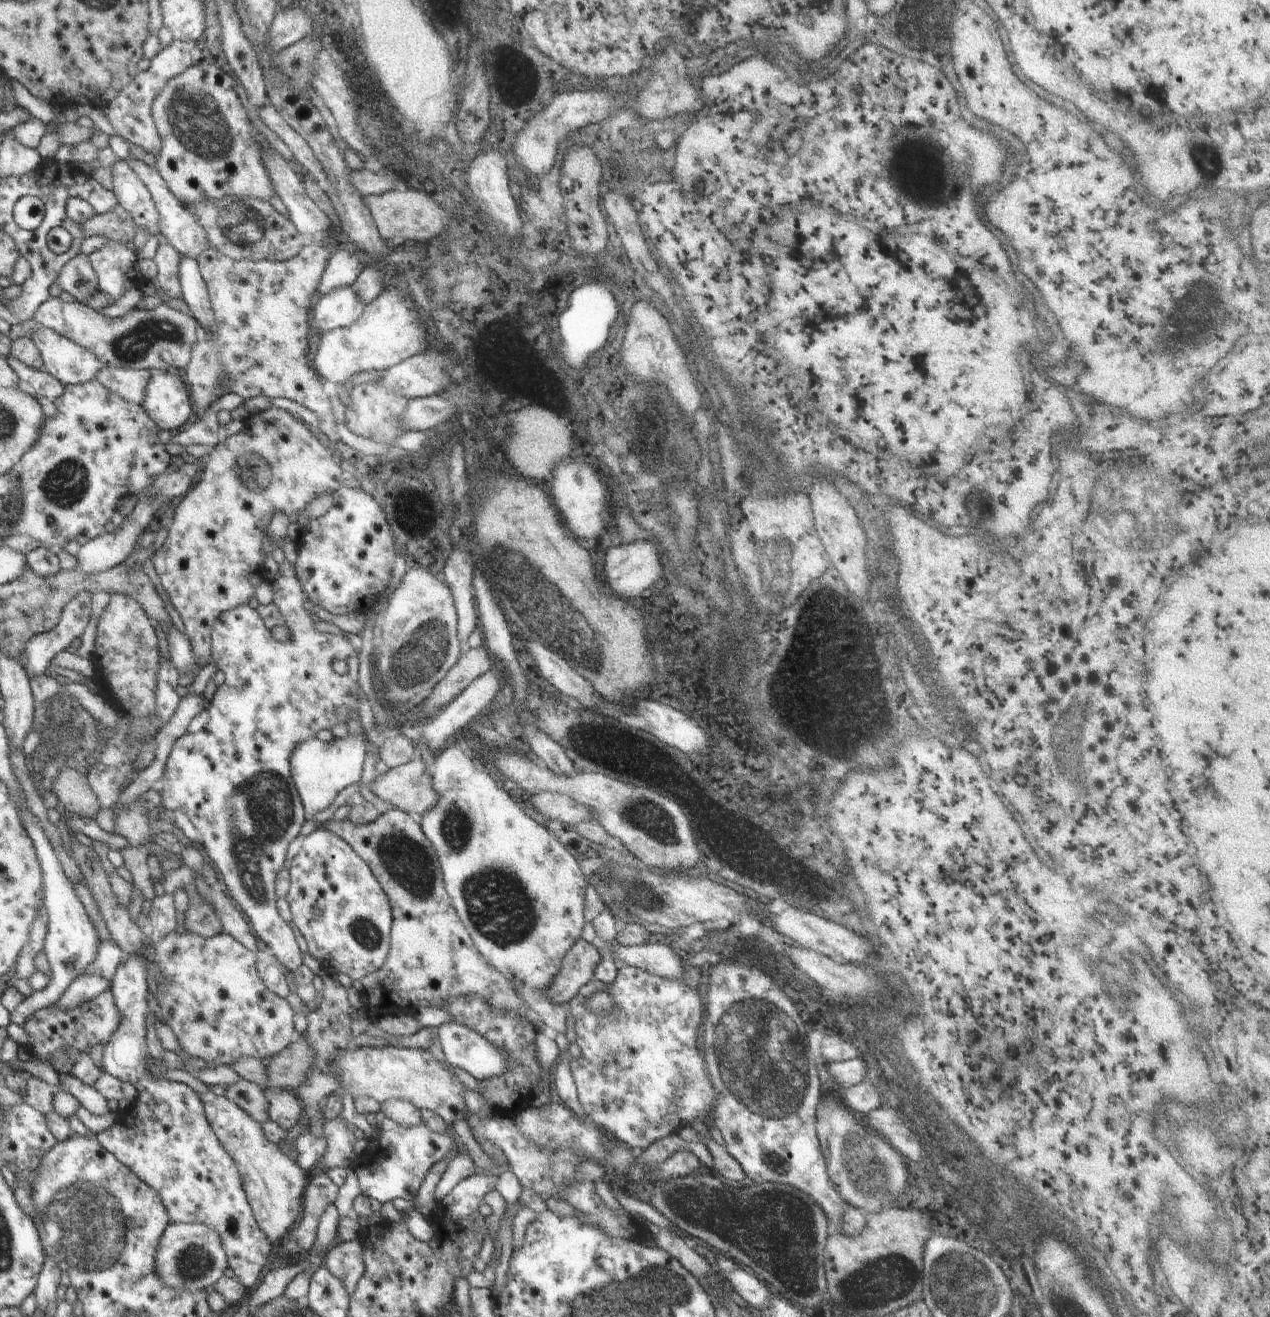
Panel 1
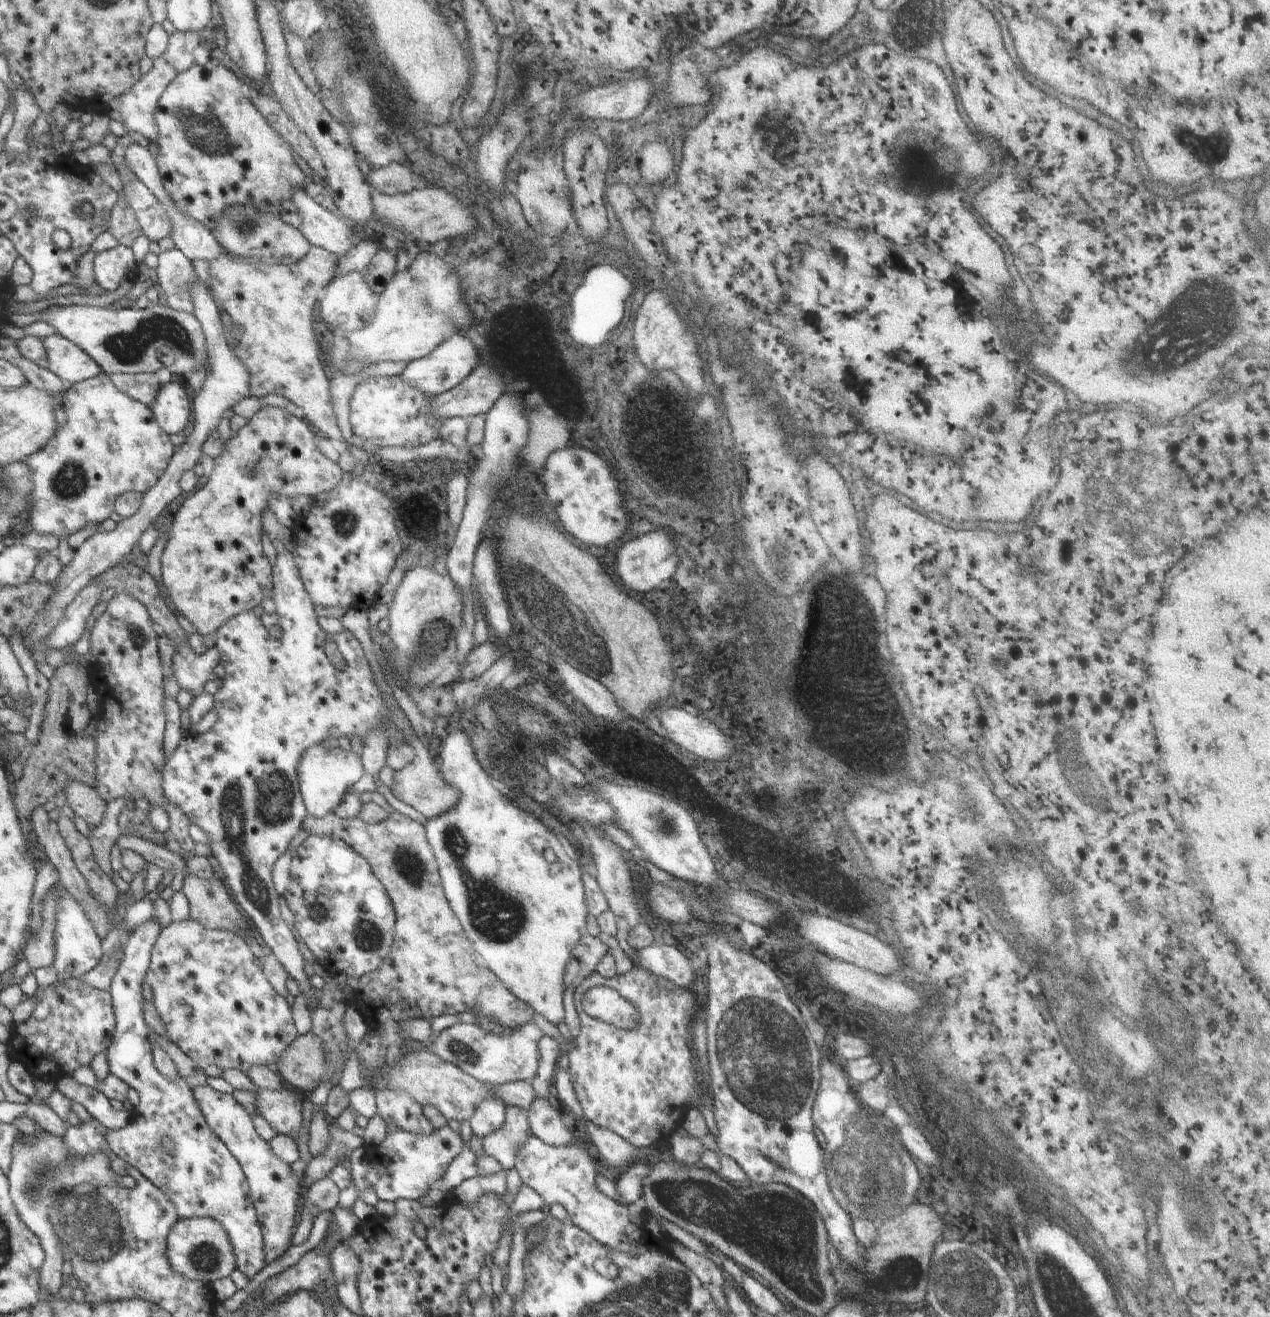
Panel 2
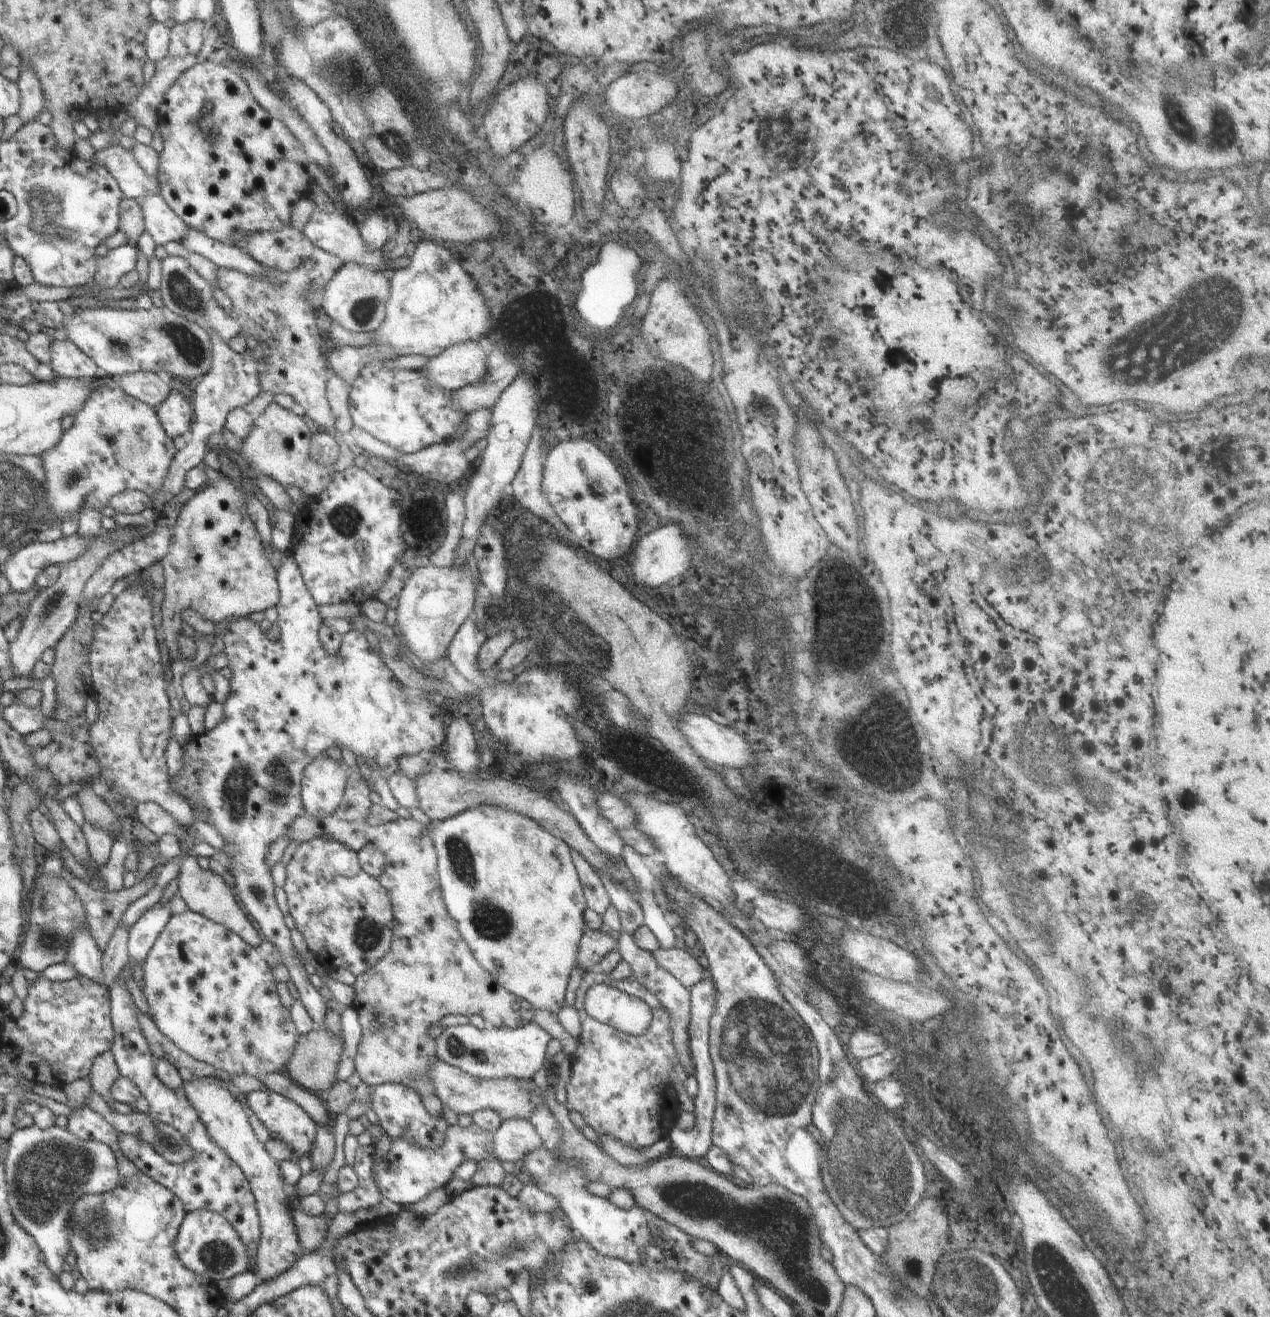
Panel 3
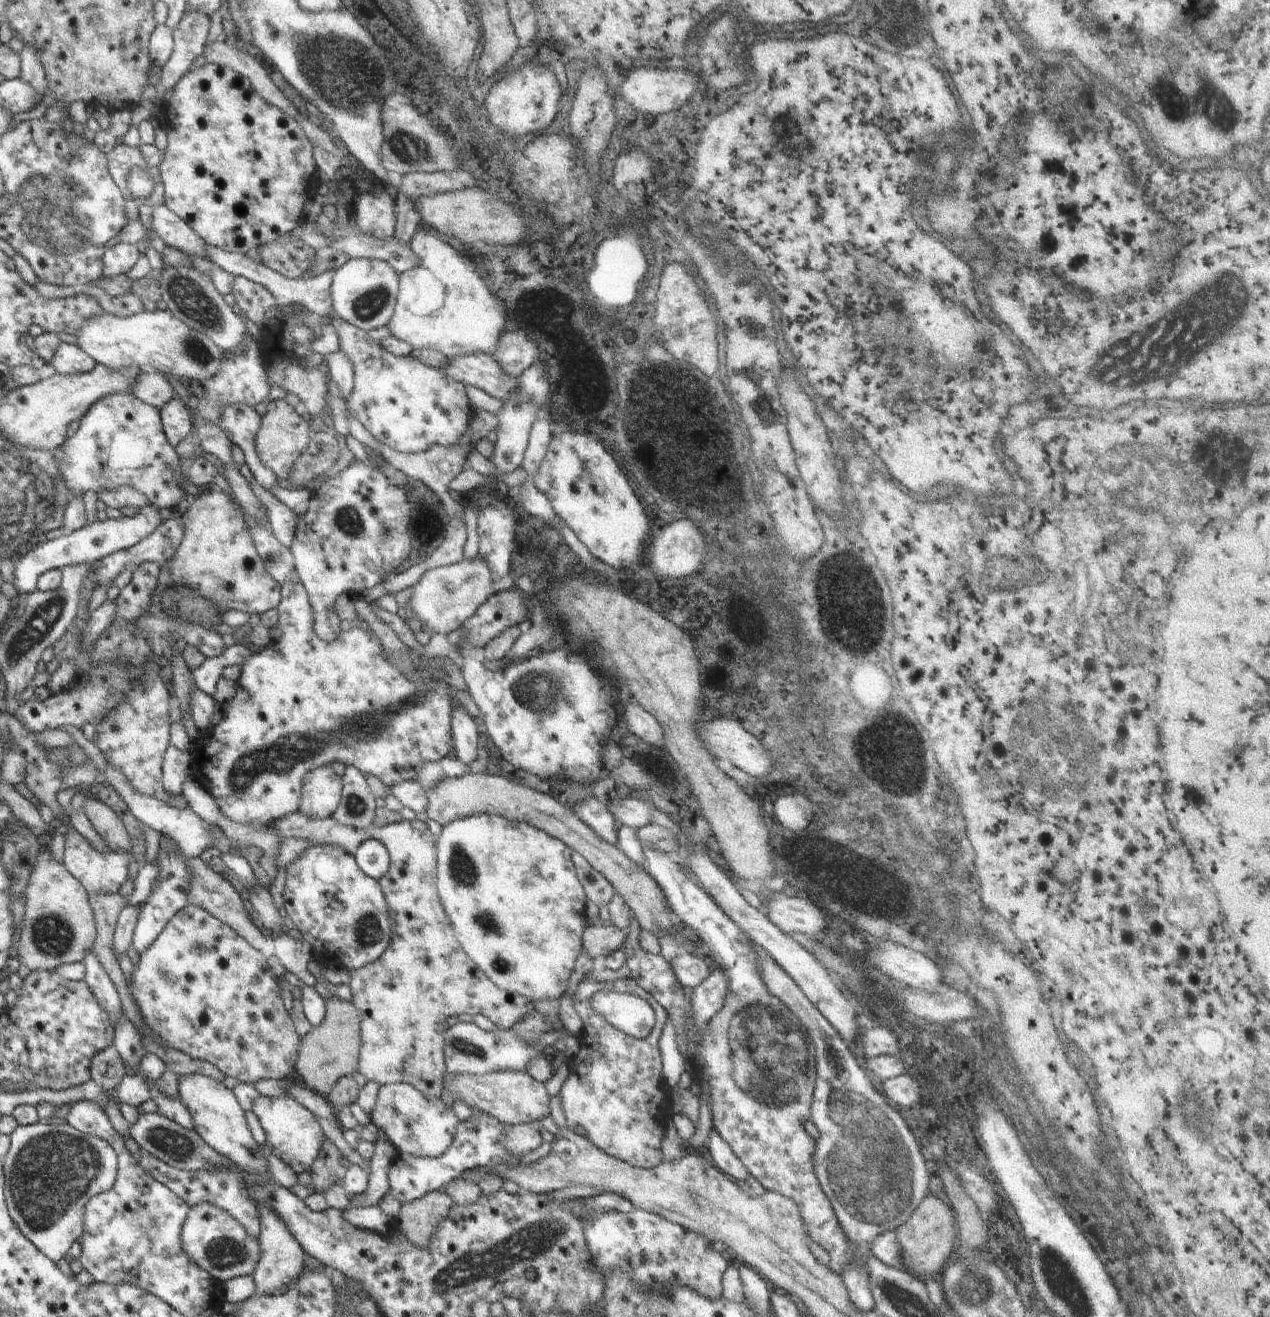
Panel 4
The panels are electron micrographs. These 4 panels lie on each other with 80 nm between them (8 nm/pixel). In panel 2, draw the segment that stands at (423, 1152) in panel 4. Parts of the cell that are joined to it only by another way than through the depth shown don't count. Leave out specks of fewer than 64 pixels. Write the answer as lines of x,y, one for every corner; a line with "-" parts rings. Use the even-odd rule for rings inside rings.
390,1087
375,1092
377,1116
382,1118
388,1130
402,1130
418,1135
430,1135
435,1129
423,1114
422,1106
406,1092

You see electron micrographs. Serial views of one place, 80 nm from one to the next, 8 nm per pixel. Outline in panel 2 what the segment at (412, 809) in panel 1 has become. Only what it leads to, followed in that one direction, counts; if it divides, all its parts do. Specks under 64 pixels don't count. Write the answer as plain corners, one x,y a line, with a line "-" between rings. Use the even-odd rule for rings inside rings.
420,744
420,754
413,756
412,762
406,768
394,771
394,790
390,790
398,800
416,809
428,820
451,812
458,805
458,796
460,796
456,788
452,788
442,780
435,766
436,760
430,755
428,749

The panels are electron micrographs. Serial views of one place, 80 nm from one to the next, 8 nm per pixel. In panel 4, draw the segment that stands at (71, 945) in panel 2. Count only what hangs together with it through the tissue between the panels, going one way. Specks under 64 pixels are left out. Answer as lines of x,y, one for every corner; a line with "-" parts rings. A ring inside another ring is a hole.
92,950
84,954
80,964
84,966
85,982
88,984
90,992
96,996
96,1001
102,1006
102,1010
106,1010
112,1027
118,1026
120,1018
122,1018
123,1006
112,980

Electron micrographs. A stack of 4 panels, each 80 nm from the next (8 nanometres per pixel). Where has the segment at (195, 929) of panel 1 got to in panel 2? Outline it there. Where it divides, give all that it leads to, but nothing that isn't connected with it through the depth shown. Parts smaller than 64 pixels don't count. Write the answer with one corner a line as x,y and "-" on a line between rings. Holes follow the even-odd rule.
221,876
209,880
189,877
183,893
190,903
190,918
204,928
234,932
242,939
253,935

